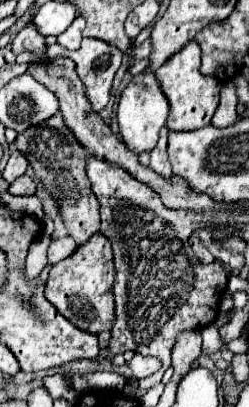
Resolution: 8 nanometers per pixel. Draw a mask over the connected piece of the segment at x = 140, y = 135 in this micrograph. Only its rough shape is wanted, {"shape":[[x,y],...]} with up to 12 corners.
{"shape":[[155,73],[135,75],[117,105],[121,141],[149,153],[169,115]]}

